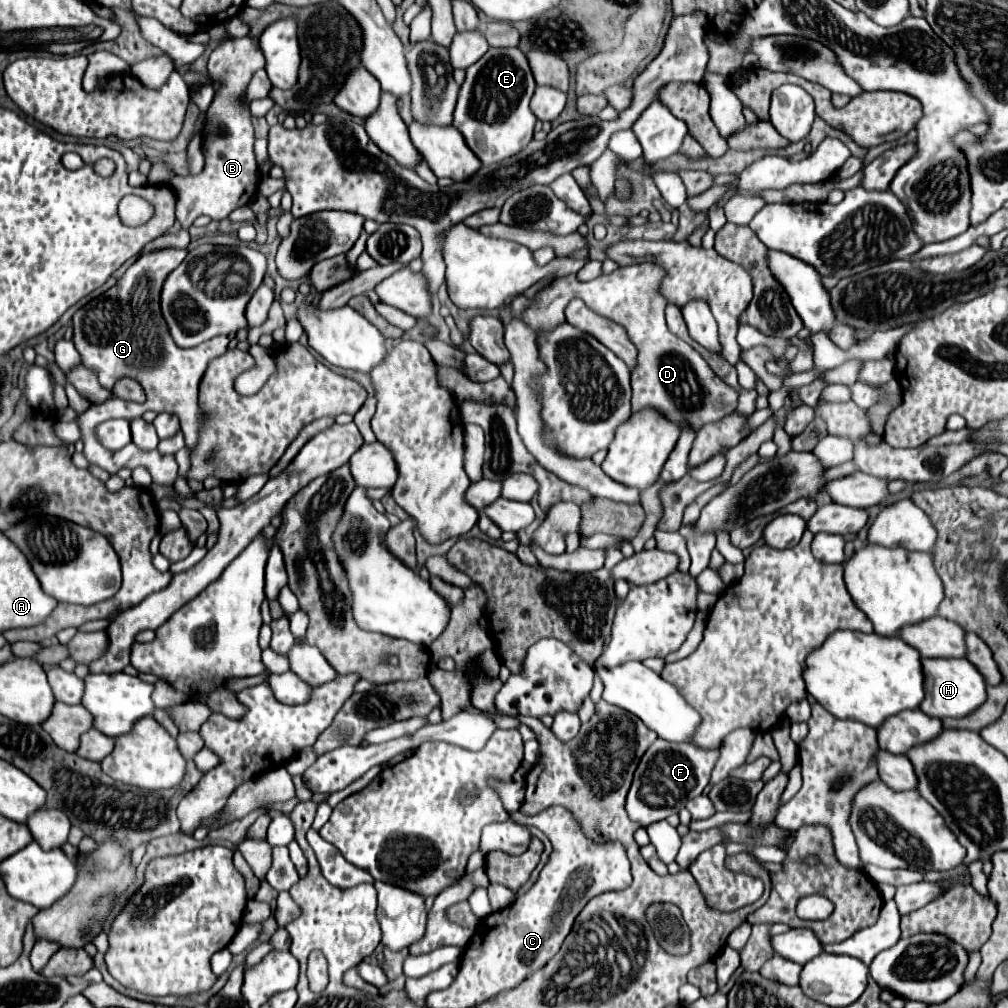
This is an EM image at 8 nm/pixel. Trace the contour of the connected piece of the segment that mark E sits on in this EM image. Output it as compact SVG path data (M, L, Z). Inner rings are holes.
M517 47L489 49L467 69L467 77L459 89L453 127L465 137L469 149L483 165L499 163L517 155L533 139L537 119L529 109L529 99L535 87L527 57Z

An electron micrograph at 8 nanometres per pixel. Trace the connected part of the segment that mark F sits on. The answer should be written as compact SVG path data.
M657 739L643 755L633 785L627 795L627 813L631 819L641 823L643 827L667 819L677 813L677 809L691 797L703 793L709 783L709 775L719 759L719 751L715 749L697 749L689 743L667 743L665 739Z

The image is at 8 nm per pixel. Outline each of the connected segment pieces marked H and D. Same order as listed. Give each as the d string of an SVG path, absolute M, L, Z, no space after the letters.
M923 659L925 699L919 709L937 719L965 717L983 703L985 687L985 679L971 663L967 663L967 659Z
M647 263L619 267L611 275L603 275L603 277L593 279L589 283L581 283L581 281L577 281L575 275L567 275L567 277L557 279L549 289L543 289L541 293L537 293L533 297L535 303L525 311L523 319L529 323L529 327L533 331L551 329L551 327L561 323L563 309L567 307L567 303L571 299L575 299L575 297L583 299L587 303L587 307L593 309L597 315L601 315L601 317L605 317L605 319L625 327L627 337L637 347L637 365L631 369L631 387L633 387L631 407L633 407L633 411L639 411L643 407L655 407L661 413L665 413L669 419L681 421L681 423L689 423L697 431L705 423L719 421L725 415L733 413L737 409L738 393L715 375L709 365L705 363L705 359L691 345L687 345L683 339L679 339L677 335L673 335L667 329L665 313L663 313L665 311L665 299L659 295L661 277L663 277L663 271L659 271L659 267L647 265Z

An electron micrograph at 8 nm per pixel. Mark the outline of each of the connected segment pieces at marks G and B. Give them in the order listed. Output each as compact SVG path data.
M163 249L147 253L137 259L125 275L101 297L89 301L73 315L73 343L81 353L81 361L87 369L97 373L105 389L123 379L135 379L147 395L143 403L145 411L171 411L179 415L185 447L191 451L199 441L199 429L203 423L199 407L199 381L207 371L207 365L227 351L229 339L219 335L191 349L179 349L169 335L169 327L161 315L159 297L167 275L181 265L187 251Z
M253 37L229 39L219 43L210 54L207 72L213 83L221 83L219 95L213 99L209 111L205 113L205 167L197 175L185 177L183 182L169 181L176 197L175 217L187 229L199 215L209 215L211 219L225 219L233 209L245 205L241 199L247 187L259 181L259 169L253 153L253 125L251 113L243 105L243 87L251 81L253 73L265 67L265 57L259 47L255 47Z

